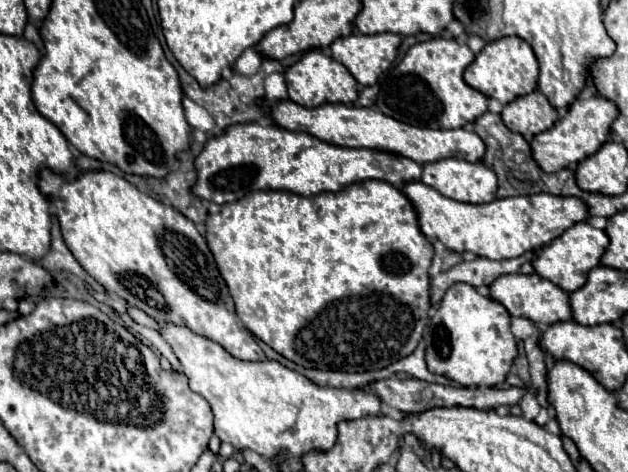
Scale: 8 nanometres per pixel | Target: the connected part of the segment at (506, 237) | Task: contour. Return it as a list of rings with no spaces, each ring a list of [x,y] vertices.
[[[421,181],[403,183],[399,187],[407,199],[413,203],[419,227],[425,237],[439,239],[449,251],[473,253],[487,259],[511,259],[519,257],[525,251],[537,249],[551,239],[559,237],[571,225],[587,219],[587,207],[581,199],[575,197],[555,197],[551,193],[525,195],[525,197],[505,197],[491,203],[473,205],[459,203],[443,197],[433,187],[427,187]]]

